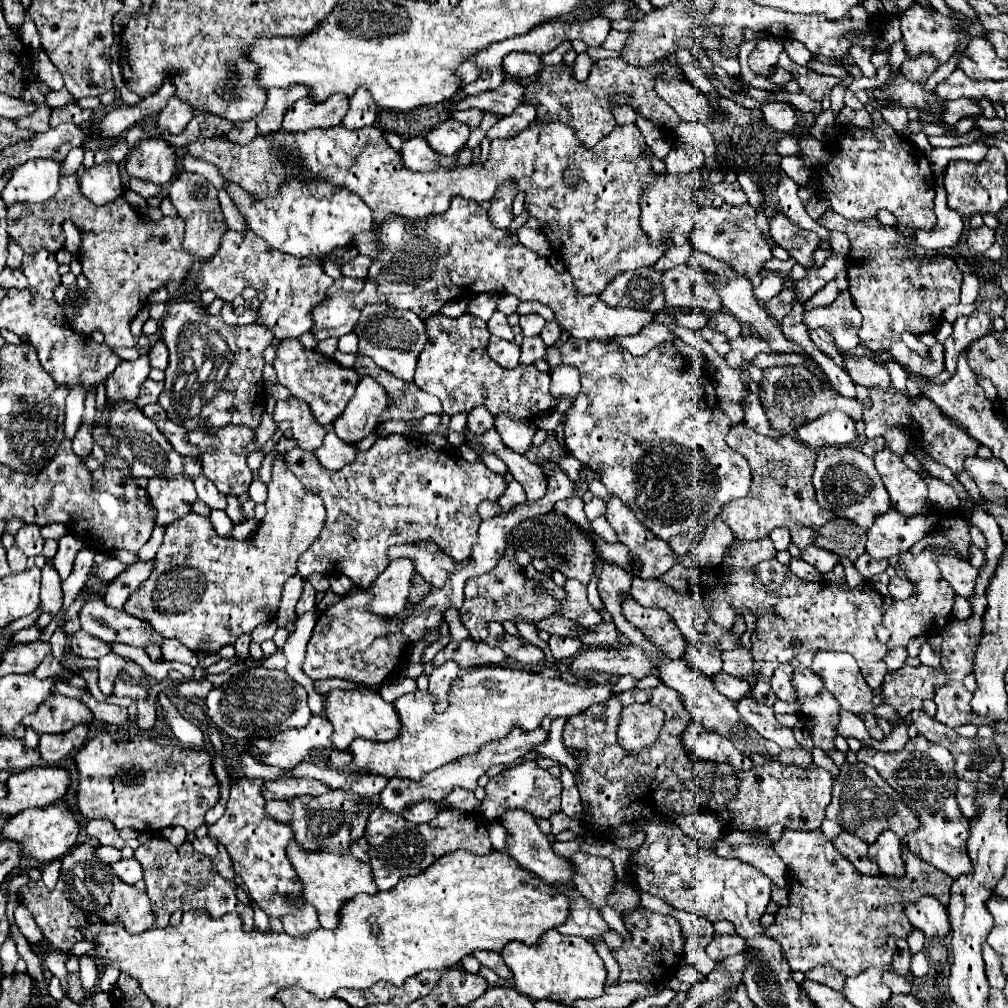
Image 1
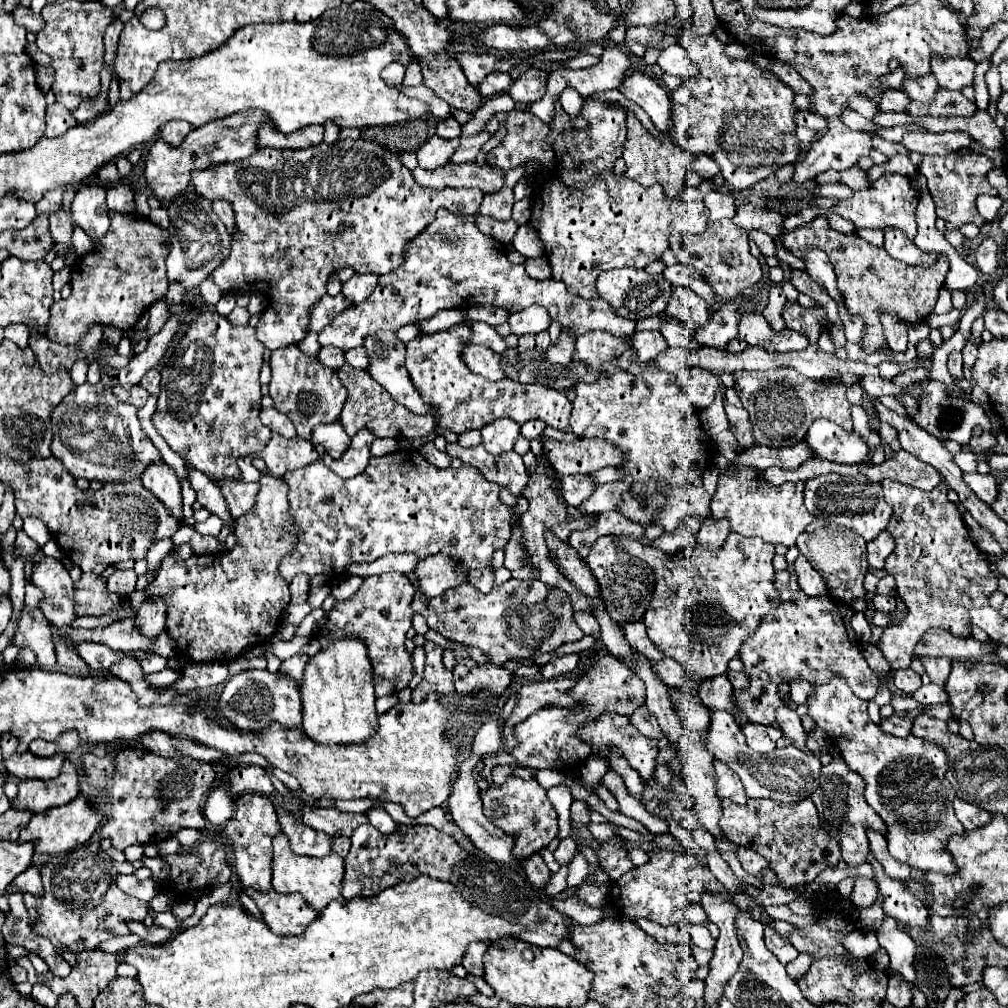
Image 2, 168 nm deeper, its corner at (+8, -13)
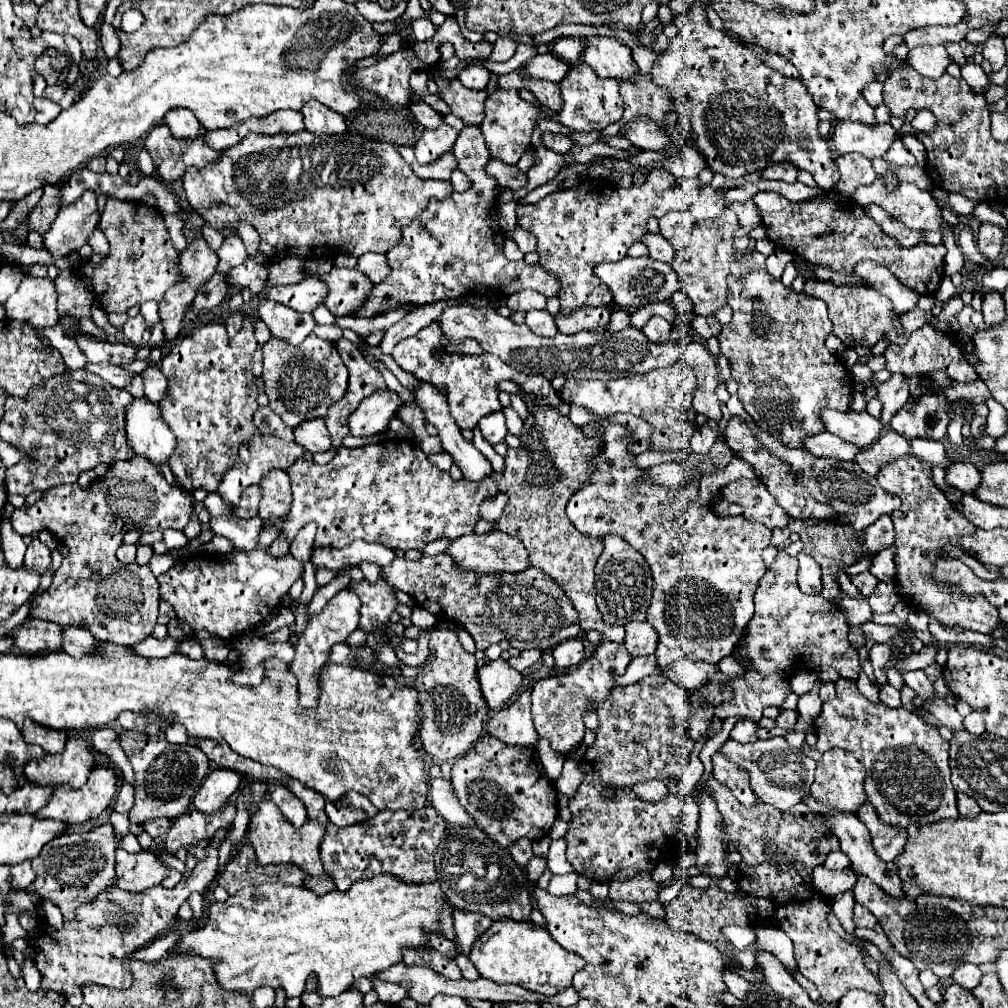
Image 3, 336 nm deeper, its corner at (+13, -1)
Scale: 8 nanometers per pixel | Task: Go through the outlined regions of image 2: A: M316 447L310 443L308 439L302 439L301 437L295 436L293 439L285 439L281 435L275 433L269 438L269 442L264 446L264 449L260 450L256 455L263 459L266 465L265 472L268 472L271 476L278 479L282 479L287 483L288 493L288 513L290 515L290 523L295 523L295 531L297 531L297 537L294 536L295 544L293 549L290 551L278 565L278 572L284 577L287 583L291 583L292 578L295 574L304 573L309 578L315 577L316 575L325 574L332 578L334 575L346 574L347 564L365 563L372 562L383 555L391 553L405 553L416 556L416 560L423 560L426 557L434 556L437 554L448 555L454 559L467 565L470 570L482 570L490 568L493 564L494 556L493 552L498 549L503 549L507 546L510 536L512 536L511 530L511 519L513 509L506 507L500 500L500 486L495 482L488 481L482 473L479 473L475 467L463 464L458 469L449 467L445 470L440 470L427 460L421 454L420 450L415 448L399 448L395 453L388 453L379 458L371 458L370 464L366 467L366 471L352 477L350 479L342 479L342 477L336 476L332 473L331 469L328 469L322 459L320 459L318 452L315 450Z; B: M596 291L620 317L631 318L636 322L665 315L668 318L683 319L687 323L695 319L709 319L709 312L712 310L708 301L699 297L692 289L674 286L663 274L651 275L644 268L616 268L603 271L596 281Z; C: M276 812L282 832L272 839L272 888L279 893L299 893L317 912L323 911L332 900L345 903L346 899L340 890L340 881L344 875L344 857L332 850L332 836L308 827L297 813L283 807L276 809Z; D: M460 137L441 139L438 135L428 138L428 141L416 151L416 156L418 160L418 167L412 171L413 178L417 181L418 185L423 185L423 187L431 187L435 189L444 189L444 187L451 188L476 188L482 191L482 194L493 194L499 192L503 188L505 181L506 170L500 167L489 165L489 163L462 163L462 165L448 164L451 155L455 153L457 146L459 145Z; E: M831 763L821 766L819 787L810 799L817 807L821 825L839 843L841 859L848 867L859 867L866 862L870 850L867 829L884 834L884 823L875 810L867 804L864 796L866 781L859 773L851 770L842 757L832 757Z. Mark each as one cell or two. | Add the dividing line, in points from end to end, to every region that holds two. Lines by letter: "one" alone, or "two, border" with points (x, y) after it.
A: two, border (319, 458), (288, 471), (283, 477)
B: two, border (673, 285), (669, 300), (663, 311), (664, 314)
C: two, border (281, 832), (288, 839), (290, 847), (298, 854), (323, 856), (332, 850)
D: two, border (448, 164), (434, 169), (418, 167)
E: one

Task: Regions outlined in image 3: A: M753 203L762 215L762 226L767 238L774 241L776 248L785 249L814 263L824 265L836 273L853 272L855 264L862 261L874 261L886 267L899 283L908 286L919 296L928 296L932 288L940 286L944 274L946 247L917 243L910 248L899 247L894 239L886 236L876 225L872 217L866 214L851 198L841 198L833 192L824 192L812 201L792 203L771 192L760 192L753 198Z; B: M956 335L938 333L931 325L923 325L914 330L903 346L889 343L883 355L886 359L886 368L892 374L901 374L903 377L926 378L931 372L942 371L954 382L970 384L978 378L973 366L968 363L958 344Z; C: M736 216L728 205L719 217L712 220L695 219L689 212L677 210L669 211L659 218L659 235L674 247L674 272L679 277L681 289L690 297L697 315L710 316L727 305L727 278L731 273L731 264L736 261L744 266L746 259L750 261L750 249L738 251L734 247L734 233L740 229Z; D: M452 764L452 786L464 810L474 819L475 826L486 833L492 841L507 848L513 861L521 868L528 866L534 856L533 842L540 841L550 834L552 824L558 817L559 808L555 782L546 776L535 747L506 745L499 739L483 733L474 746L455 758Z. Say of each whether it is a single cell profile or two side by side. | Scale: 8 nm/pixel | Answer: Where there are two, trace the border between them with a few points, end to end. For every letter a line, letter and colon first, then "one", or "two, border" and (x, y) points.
A: one
B: one
C: one
D: two, border (533, 841), (529, 838), (520, 837), (507, 848)

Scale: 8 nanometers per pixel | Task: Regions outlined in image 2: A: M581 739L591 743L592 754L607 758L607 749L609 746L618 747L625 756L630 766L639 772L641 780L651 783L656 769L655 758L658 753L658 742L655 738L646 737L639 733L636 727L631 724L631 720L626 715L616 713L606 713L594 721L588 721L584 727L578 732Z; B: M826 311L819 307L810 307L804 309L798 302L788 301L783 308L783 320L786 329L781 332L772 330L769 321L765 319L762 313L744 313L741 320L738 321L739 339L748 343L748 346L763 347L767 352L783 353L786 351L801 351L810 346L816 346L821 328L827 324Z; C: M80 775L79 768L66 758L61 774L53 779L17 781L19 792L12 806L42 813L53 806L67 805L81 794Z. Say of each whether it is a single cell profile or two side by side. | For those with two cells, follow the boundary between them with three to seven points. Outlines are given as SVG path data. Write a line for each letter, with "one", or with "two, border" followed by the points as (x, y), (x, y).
A: one
B: two, border (786, 329), (790, 328), (800, 332), (810, 345)
C: one

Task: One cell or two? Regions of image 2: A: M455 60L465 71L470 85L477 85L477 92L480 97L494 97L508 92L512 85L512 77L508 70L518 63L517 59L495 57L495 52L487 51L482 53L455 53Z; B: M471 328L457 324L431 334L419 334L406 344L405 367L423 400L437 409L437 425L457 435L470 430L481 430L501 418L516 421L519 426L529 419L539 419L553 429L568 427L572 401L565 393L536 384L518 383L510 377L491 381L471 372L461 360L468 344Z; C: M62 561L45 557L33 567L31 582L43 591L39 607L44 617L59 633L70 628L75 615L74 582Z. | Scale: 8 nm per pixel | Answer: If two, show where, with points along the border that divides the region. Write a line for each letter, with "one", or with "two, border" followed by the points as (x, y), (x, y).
A: two, border (506, 72), (493, 71), (478, 85)
B: one
C: one

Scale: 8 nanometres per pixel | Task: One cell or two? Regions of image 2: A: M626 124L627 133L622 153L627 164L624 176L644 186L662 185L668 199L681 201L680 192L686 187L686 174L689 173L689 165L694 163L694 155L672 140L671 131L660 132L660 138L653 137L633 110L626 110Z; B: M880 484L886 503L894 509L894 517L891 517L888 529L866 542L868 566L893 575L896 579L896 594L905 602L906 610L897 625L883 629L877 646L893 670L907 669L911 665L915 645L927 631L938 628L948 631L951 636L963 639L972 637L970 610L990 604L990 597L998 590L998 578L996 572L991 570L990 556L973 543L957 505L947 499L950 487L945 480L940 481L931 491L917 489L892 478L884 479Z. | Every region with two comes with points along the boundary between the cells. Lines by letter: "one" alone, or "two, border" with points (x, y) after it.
A: one
B: two, border (885, 530), (893, 538), (895, 546), (884, 561), (884, 569)

